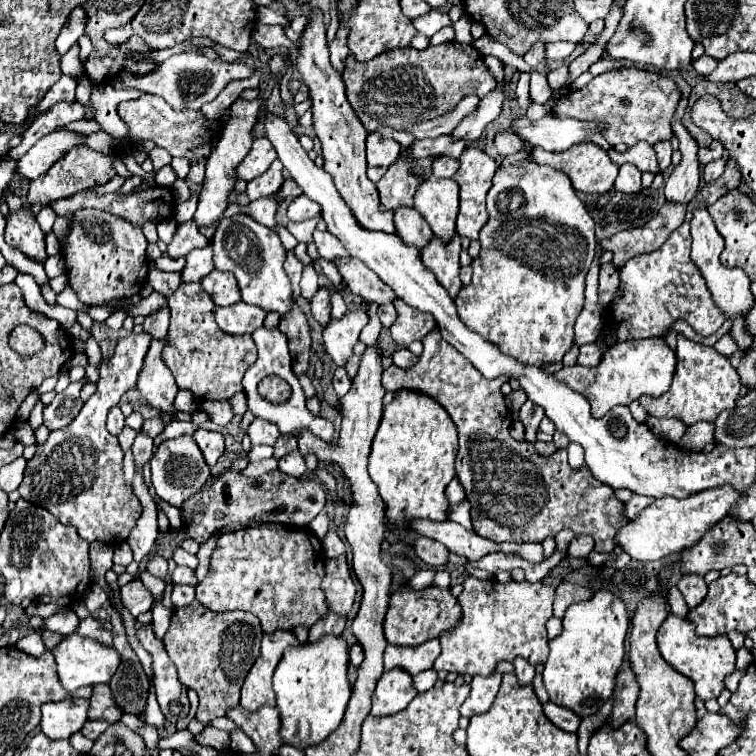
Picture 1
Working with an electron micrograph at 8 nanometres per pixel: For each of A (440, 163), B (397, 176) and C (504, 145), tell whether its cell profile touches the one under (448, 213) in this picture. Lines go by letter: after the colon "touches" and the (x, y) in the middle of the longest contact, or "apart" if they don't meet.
A: touches (441, 177)
B: touches (415, 192)
C: apart

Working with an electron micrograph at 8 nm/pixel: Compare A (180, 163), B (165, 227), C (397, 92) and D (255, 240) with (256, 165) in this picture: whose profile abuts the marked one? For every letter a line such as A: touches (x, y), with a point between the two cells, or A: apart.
A: apart
B: apart
C: apart
D: apart

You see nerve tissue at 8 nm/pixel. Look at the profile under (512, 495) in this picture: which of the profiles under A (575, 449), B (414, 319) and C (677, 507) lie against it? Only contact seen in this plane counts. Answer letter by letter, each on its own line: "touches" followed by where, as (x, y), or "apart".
A: touches (570, 463)
B: touches (428, 332)
C: touches (618, 531)

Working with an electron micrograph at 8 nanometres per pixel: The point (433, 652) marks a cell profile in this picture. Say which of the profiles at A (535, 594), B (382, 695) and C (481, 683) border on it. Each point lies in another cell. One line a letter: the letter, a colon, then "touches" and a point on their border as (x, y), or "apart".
A: touches (440, 651)
B: touches (400, 668)
C: apart

